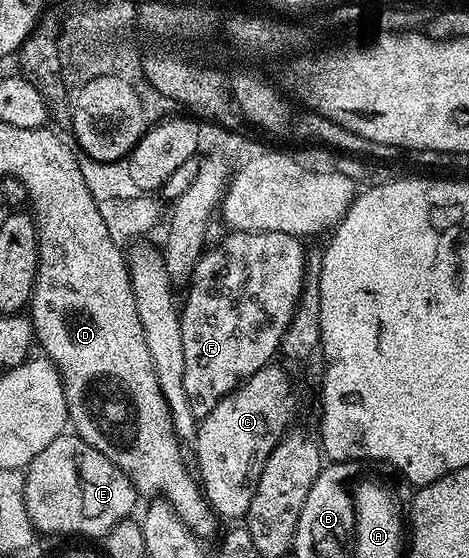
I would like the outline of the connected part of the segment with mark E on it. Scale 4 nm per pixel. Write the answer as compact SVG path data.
M64 433L40 449L36 457L24 469L24 505L28 509L28 517L32 521L35 532L46 535L91 535L101 540L121 521L135 514L134 506L140 502L140 496L134 483L120 468L100 449L88 445L82 438L73 433Z

